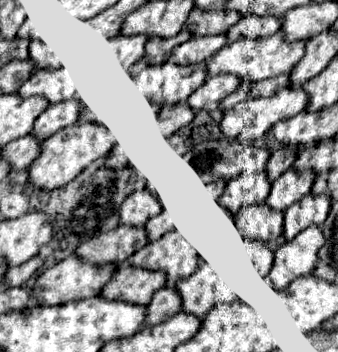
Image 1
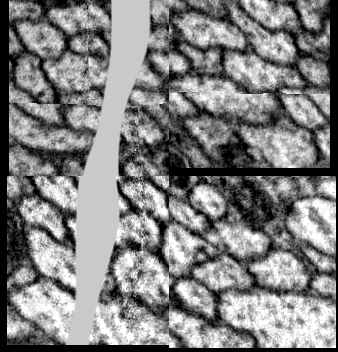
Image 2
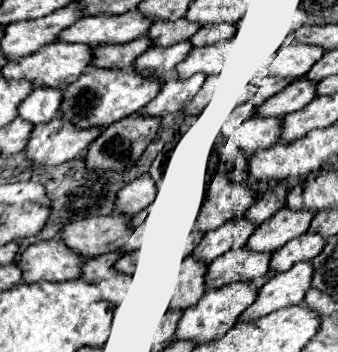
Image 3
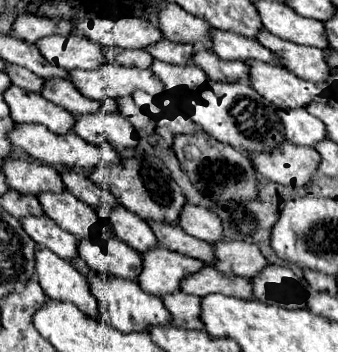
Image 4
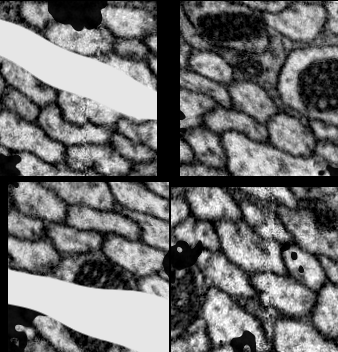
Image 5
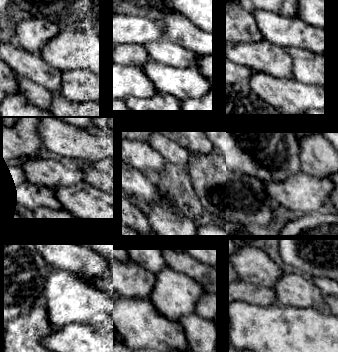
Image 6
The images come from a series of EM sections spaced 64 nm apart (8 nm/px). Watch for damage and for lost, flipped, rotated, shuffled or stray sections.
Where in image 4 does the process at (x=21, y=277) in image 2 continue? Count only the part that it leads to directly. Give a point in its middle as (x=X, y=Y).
(x=20, y=341)

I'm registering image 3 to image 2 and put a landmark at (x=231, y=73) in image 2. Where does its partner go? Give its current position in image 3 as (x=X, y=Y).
(x=95, y=63)

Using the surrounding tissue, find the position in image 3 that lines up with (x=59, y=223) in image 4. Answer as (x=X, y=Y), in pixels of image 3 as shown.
(x=284, y=245)

